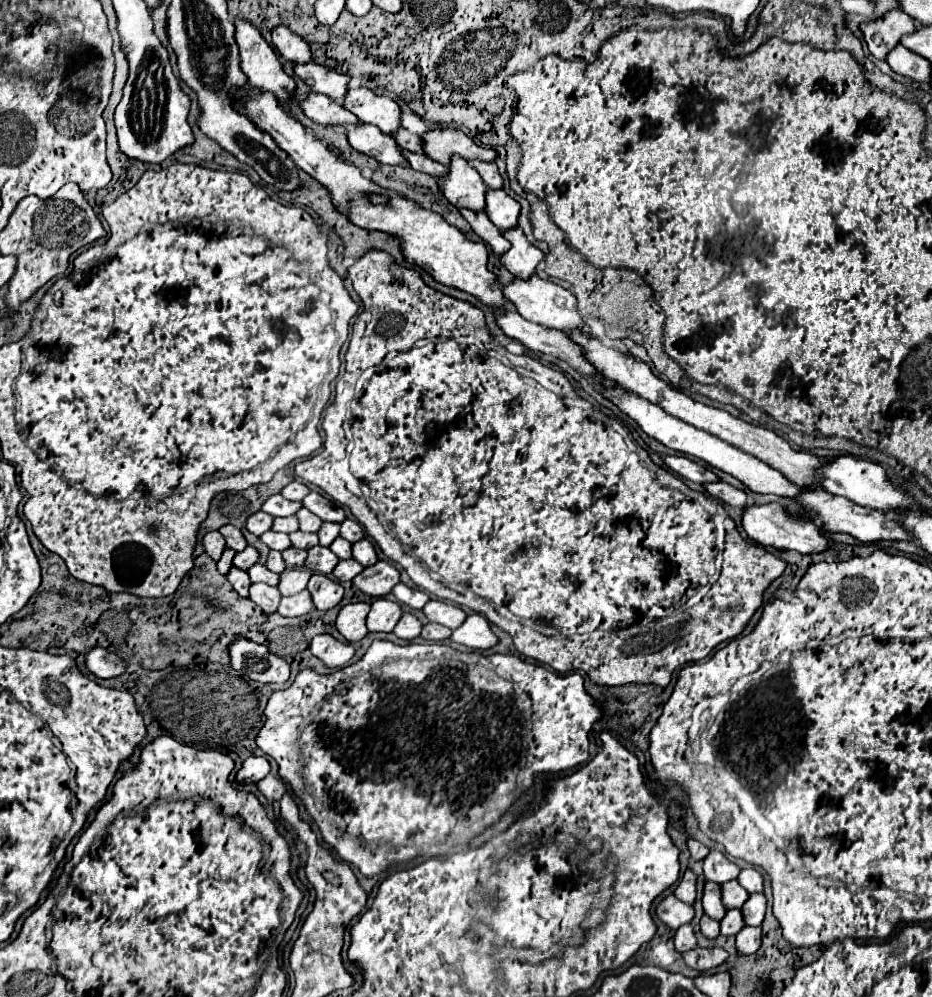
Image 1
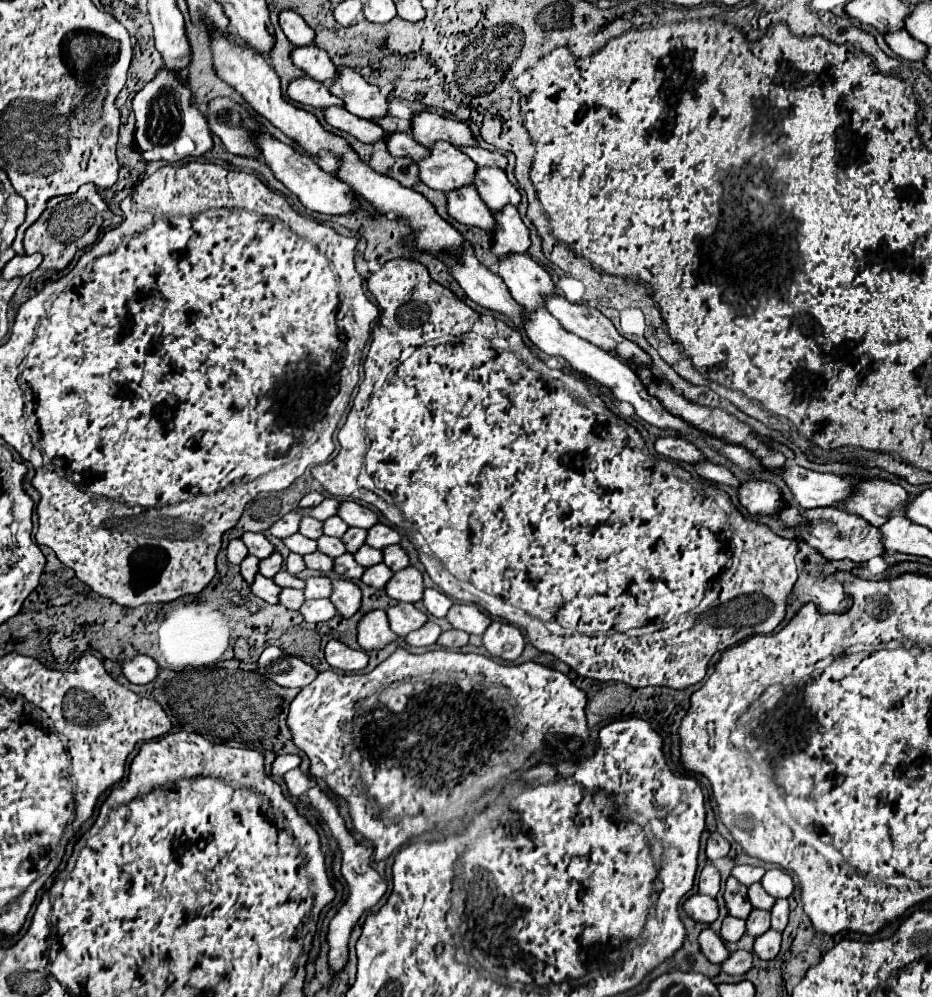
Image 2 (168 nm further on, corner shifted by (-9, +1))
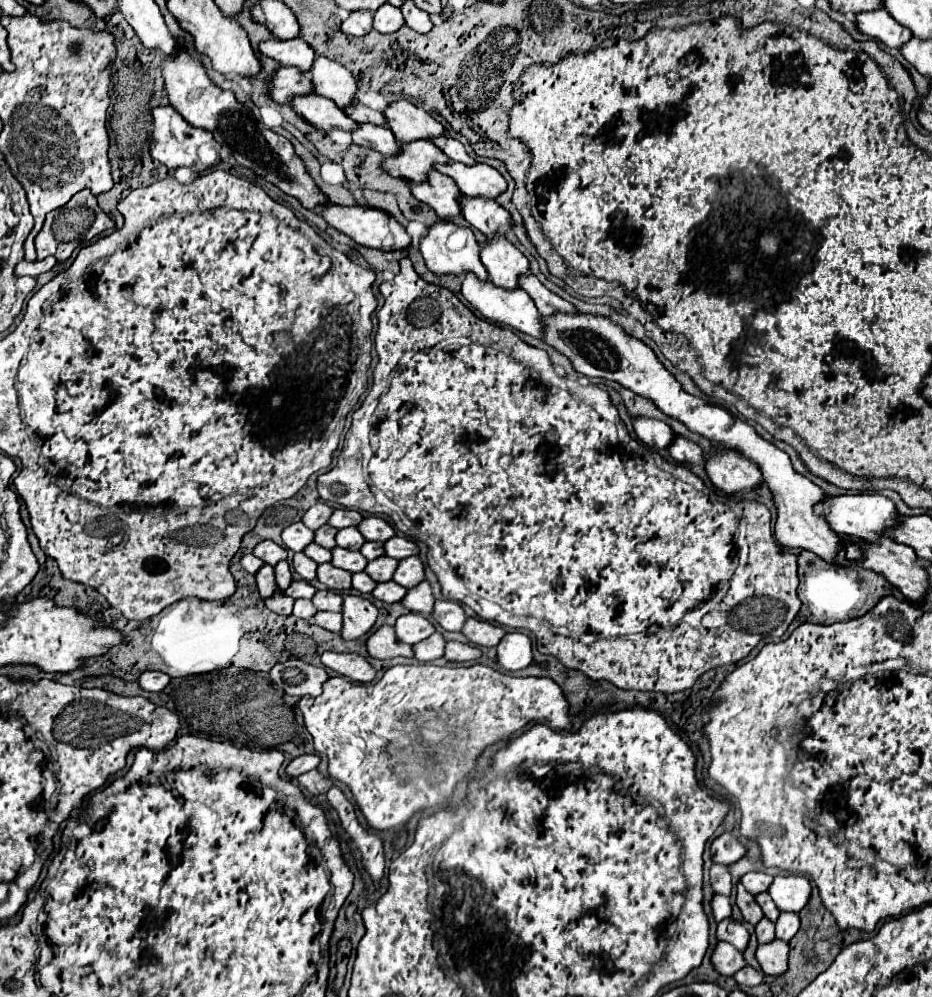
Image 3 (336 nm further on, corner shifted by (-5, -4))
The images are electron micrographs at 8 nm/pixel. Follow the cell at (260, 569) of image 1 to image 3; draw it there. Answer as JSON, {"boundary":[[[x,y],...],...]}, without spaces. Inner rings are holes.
{"boundary":[[[293,581],[293,585],[285,591],[287,595],[291,595],[293,599],[299,599],[299,597],[307,597],[307,599],[313,599],[313,595],[317,593],[317,589],[307,583],[307,581]]]}

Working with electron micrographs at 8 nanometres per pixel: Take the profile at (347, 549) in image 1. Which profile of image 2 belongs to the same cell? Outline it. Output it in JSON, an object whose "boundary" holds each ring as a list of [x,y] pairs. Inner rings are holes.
{"boundary":[[[363,544],[363,546],[353,554],[353,558],[355,558],[355,562],[357,562],[357,564],[361,564],[361,566],[369,568],[369,566],[373,566],[373,564],[379,564],[379,562],[381,562],[381,552],[379,552],[379,550],[375,550],[375,548],[369,548],[367,544]]]}

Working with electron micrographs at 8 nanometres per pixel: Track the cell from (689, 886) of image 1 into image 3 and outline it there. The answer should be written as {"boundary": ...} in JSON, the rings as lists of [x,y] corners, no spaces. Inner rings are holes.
{"boundary":[[[713,865],[711,871],[711,887],[715,889],[715,893],[719,895],[731,895],[731,873],[729,873],[729,865]]]}

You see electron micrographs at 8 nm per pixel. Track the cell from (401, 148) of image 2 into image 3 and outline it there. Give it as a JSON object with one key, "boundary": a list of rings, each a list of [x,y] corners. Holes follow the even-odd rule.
{"boundary":[[[363,123],[359,125],[353,133],[353,143],[361,145],[361,147],[371,147],[377,149],[379,153],[383,153],[385,157],[389,157],[389,153],[397,151],[397,139],[393,137],[393,131],[387,125],[371,125],[371,123]]]}

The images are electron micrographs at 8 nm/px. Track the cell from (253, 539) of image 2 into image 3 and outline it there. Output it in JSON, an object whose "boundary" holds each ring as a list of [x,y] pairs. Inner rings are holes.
{"boundary":[[[261,541],[253,549],[253,555],[259,557],[259,559],[263,559],[269,565],[277,565],[279,561],[287,559],[287,549],[281,547],[281,545],[277,545],[277,543],[273,543],[273,541]]]}

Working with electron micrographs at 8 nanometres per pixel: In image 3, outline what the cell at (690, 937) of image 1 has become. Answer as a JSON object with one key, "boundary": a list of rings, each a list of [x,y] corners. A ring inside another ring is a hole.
{"boundary":[[[719,941],[713,951],[713,965],[721,975],[735,975],[747,963],[739,949],[733,949],[733,945]]]}

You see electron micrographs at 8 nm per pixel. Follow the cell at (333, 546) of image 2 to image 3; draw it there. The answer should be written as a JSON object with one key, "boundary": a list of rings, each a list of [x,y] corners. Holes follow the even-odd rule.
{"boundary":[[[341,547],[333,549],[333,561],[331,563],[339,569],[349,571],[349,573],[359,573],[359,571],[365,571],[365,567],[367,567],[367,559],[359,551],[347,551]]]}

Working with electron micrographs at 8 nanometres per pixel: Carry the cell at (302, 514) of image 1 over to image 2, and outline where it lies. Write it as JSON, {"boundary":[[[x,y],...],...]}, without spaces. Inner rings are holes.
{"boundary":[[[331,516],[323,522],[323,534],[327,534],[327,536],[341,538],[341,532],[345,532],[345,528],[347,528],[347,524],[339,516]]]}

